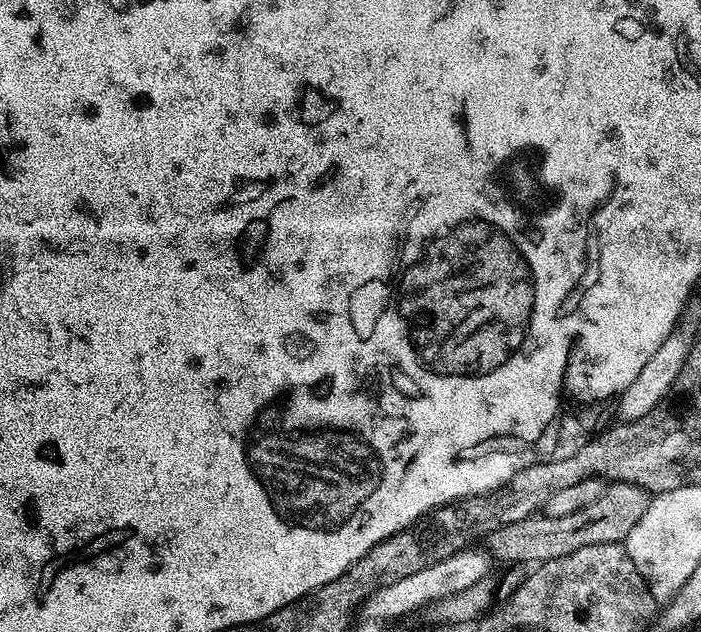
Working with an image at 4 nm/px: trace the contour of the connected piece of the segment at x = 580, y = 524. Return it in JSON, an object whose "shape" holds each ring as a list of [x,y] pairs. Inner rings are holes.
{"shape":[[[612,482],[604,487],[602,495],[595,502],[581,503],[580,508],[565,516],[537,514],[530,520],[514,522],[510,526],[502,526],[502,530],[494,530],[494,534],[487,538],[486,548],[497,561],[505,560],[508,564],[528,561],[532,564],[574,554],[574,550],[582,550],[582,546],[619,544],[626,540],[630,530],[641,521],[649,499],[648,491],[637,484]]]}

